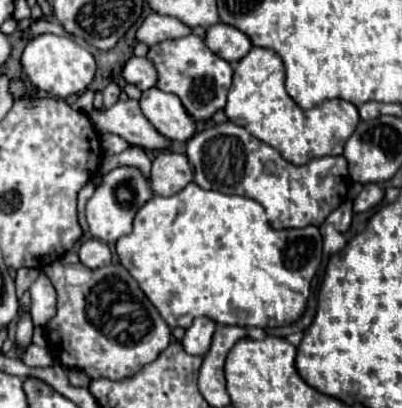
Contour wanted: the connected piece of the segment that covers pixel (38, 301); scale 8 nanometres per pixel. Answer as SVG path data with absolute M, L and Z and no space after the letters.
M41 271L37 281L29 287L29 293L31 293L31 317L33 317L33 323L37 327L43 327L45 321L49 321L49 317L53 317L55 313L55 289L49 281L49 277Z

